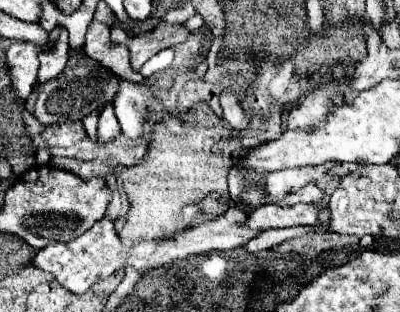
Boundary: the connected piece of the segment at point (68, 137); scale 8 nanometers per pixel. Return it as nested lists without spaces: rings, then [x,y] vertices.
[[[63,121],[49,125],[41,131],[41,137],[45,139],[47,145],[57,145],[57,147],[71,147],[87,139],[87,131],[81,121]]]

